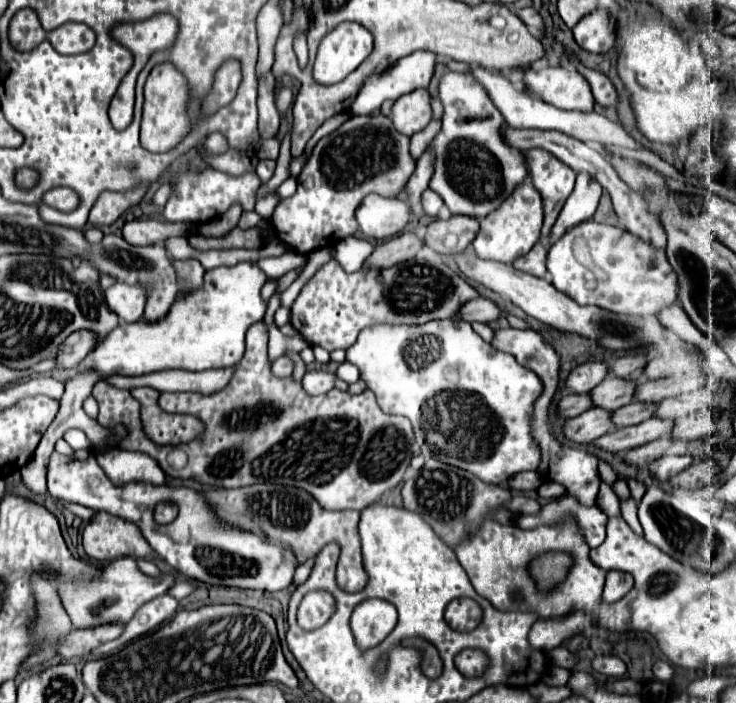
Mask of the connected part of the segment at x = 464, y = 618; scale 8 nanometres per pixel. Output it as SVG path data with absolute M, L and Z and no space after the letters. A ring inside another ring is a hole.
M456 599L446 607L446 621L456 631L474 631L482 621L482 607L472 599Z

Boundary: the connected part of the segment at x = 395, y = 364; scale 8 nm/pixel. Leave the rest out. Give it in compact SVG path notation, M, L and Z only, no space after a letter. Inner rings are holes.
M434 321L418 327L368 327L346 351L346 361L360 369L360 377L374 391L384 413L404 415L412 421L416 441L424 437L432 455L448 465L476 475L484 483L504 485L516 471L538 469L542 451L532 435L534 403L542 395L542 381L512 355L494 349L466 321Z

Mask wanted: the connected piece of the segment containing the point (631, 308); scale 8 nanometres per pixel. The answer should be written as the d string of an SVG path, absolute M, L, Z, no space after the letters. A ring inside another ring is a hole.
M594 221L572 227L550 247L546 267L552 275L552 285L580 305L596 305L606 311L624 315L656 315L660 309L678 301L678 285L674 283L674 271L670 271L666 255L658 255L658 251L654 251L648 243L642 243L642 239L630 235L630 231L622 231L620 227L600 225Z

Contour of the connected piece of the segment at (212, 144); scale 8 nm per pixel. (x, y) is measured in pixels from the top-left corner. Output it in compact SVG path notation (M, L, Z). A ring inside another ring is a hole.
M210 133L206 137L206 141L204 141L204 147L210 149L210 151L218 149L218 153L224 153L224 151L228 151L228 141L226 141L226 137L222 133Z

